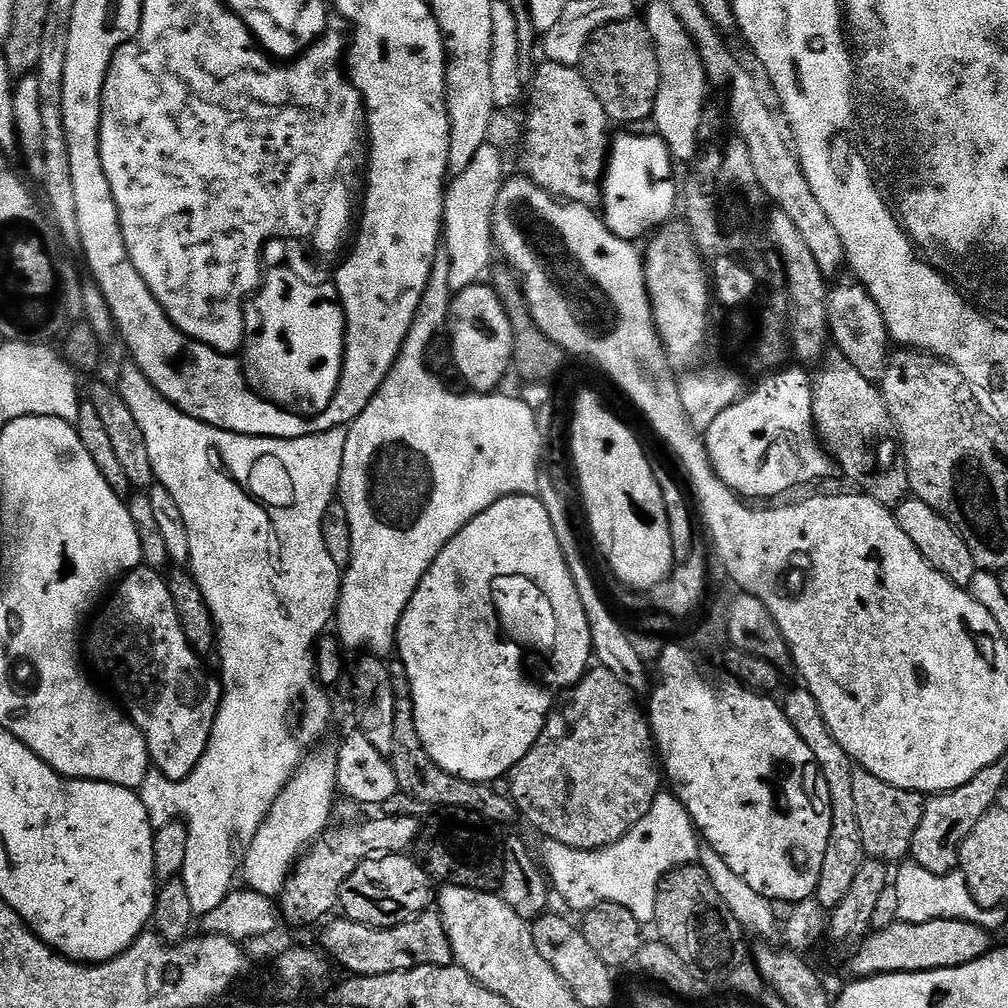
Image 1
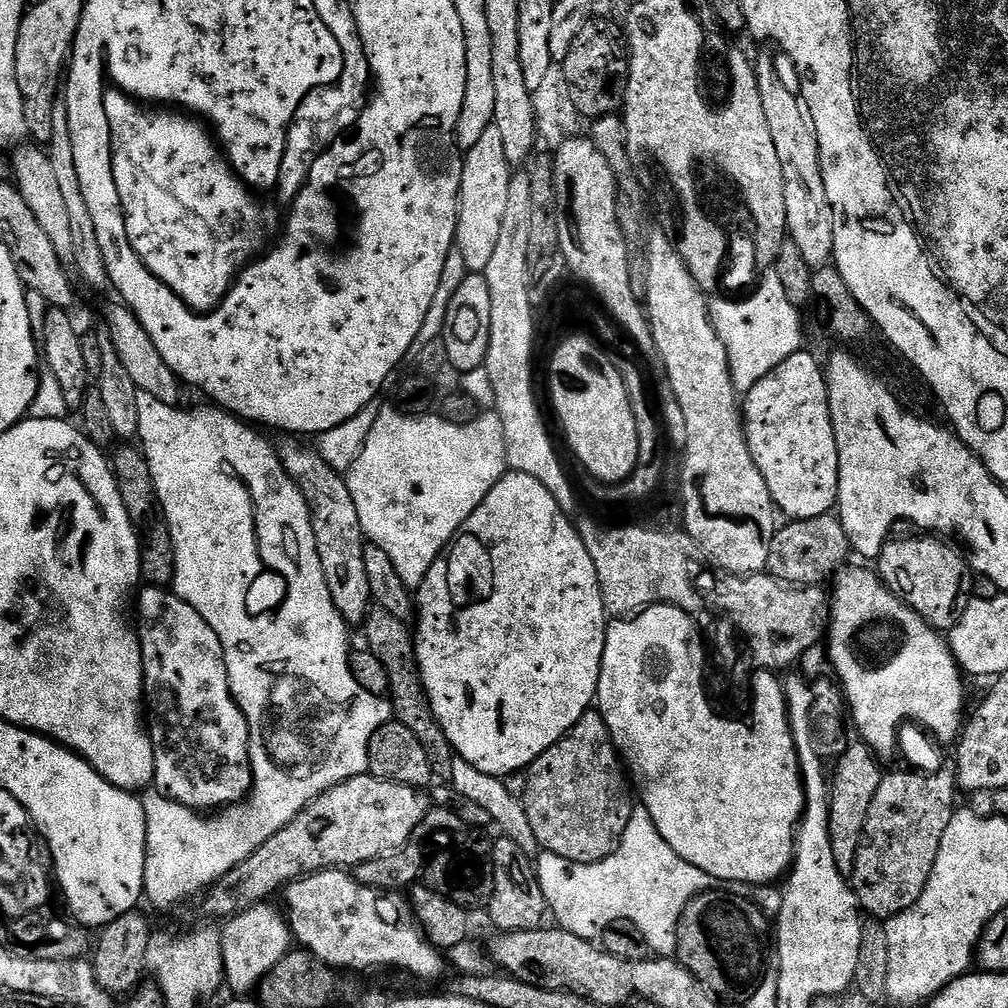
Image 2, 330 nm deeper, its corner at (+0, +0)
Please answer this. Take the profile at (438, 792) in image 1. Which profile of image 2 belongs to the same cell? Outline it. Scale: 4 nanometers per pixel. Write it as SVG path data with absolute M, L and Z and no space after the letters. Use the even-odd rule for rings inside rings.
M373 606L369 608L368 616L364 619L362 631L364 631L365 638L368 639L366 641L368 651L373 652L382 661L382 666L386 666L393 717L402 726L409 727L418 738L418 742L422 742L422 746L428 751L433 769L437 773L451 773L454 753L446 734L436 722L436 715L428 704L428 694L424 690L424 680L420 677L420 666L416 662L414 636L409 625L403 620L394 618L394 614Z

